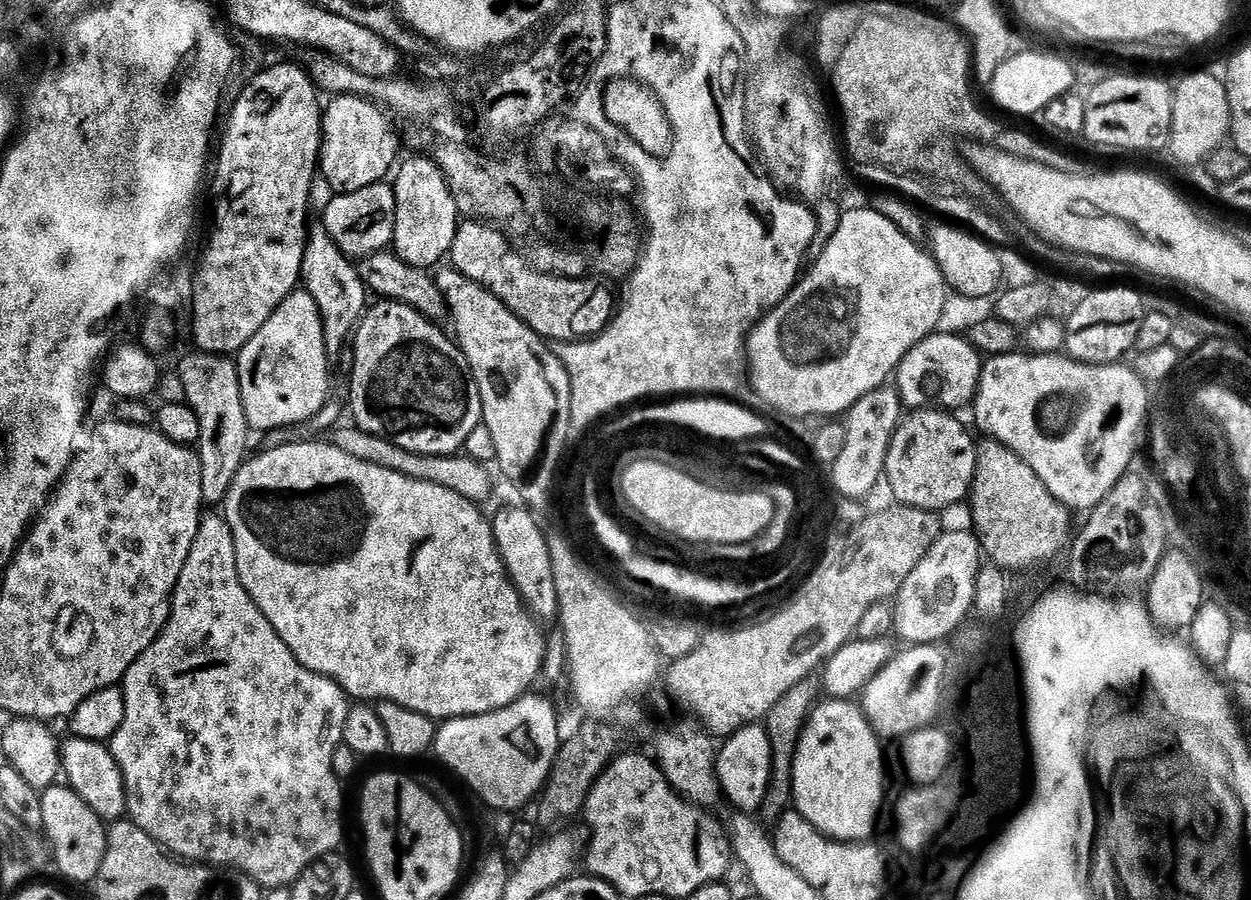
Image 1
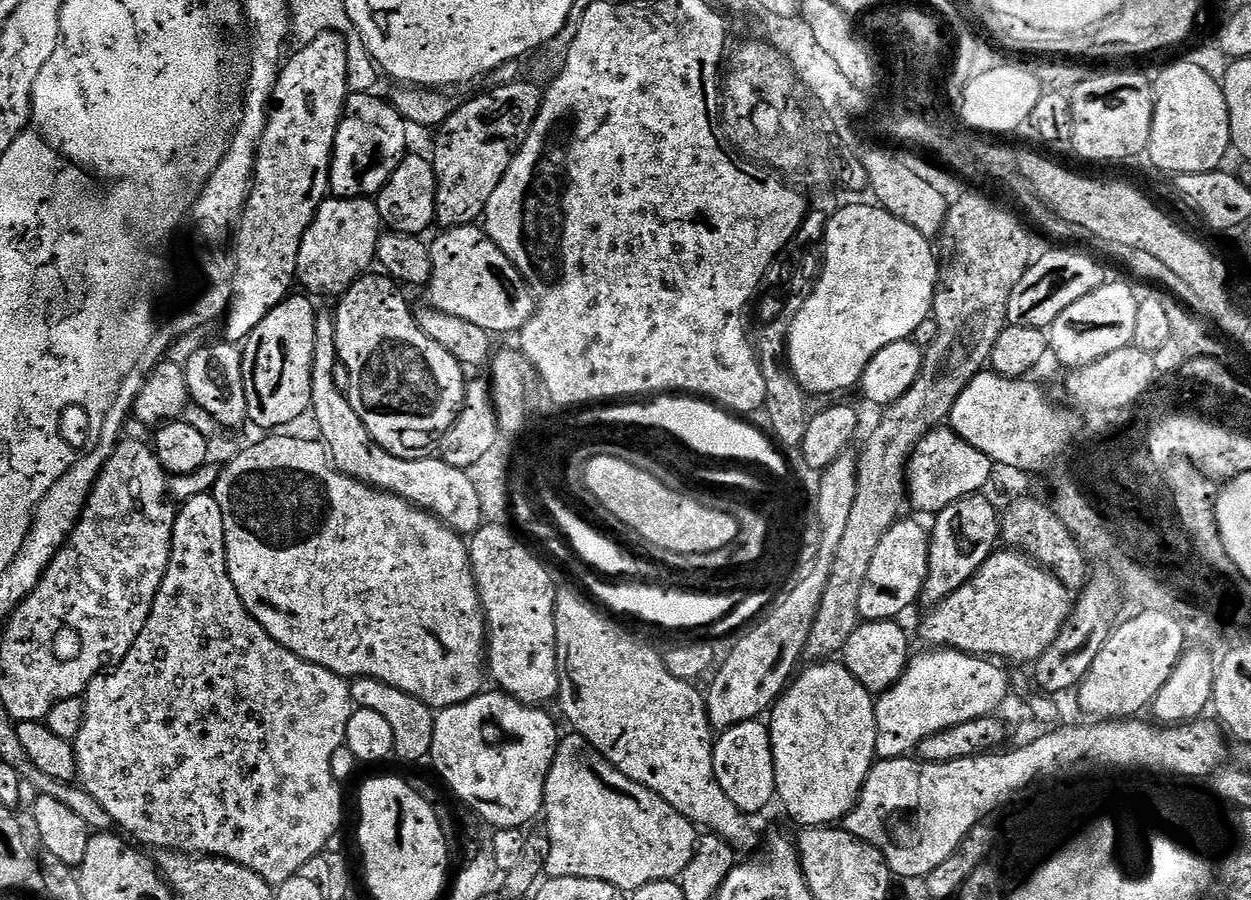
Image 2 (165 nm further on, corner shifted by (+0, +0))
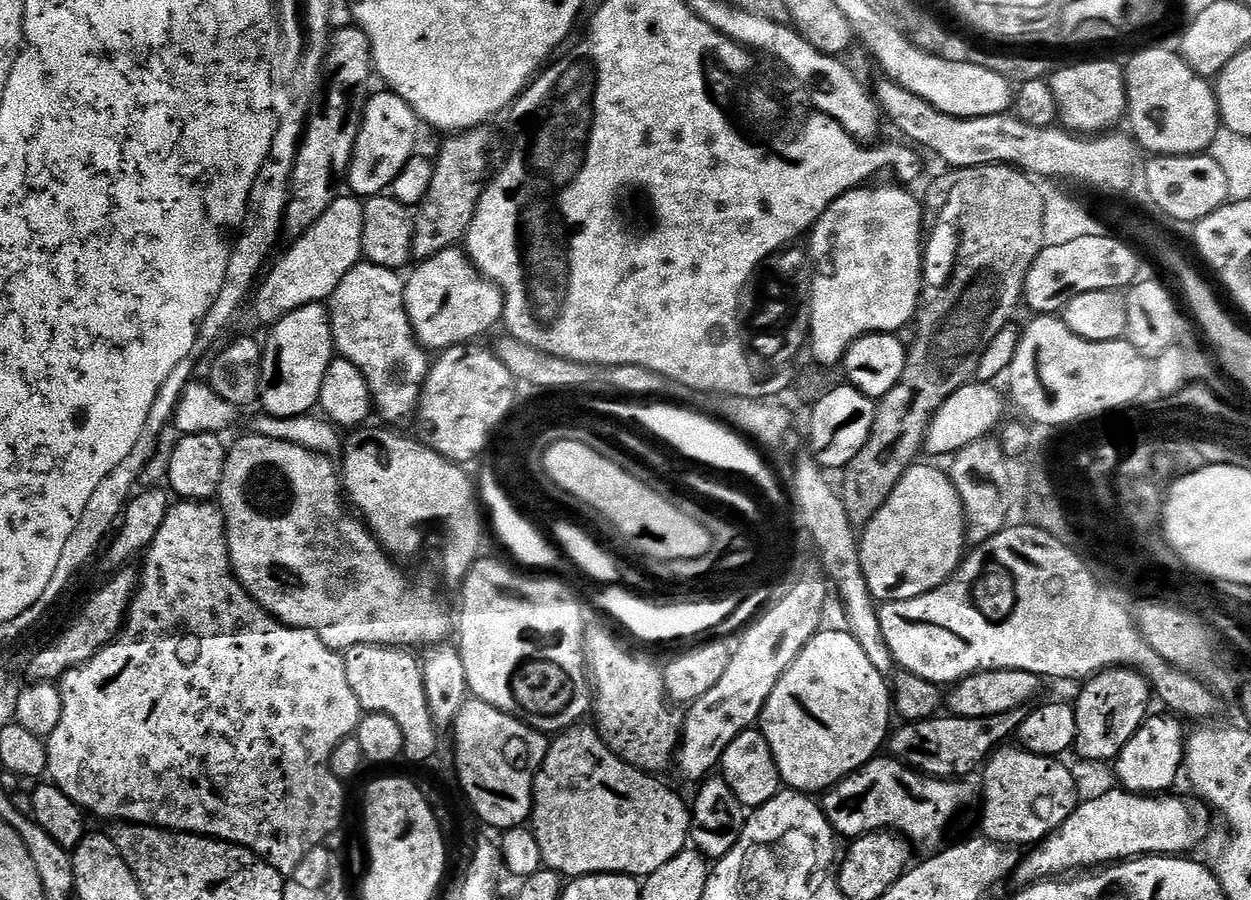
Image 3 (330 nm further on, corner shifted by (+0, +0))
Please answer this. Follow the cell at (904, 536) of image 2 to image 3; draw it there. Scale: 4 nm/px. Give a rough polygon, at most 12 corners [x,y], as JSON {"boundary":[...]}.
{"boundary":[[917,462],[863,525],[876,602],[945,584],[968,523],[949,473]]}

